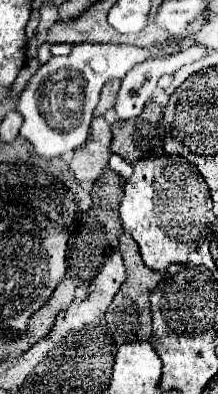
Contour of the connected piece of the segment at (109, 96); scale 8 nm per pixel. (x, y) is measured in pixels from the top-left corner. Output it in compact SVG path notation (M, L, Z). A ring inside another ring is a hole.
M111 79L111 81L107 81L103 85L103 89L101 89L101 101L99 101L99 105L95 107L95 113L93 113L95 117L105 115L105 111L115 105L115 97L117 97L119 85L121 85L121 79Z

